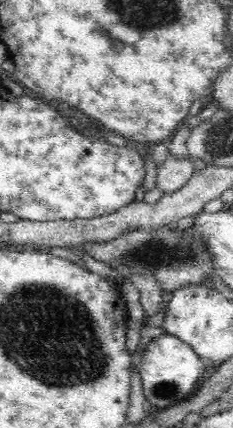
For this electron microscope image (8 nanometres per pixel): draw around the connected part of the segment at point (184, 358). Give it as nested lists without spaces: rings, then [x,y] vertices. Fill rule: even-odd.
[[[164,333],[148,342],[143,350],[142,359],[137,362],[146,404],[152,405],[157,410],[168,409],[190,398],[206,372],[206,366],[194,348],[170,333]]]

